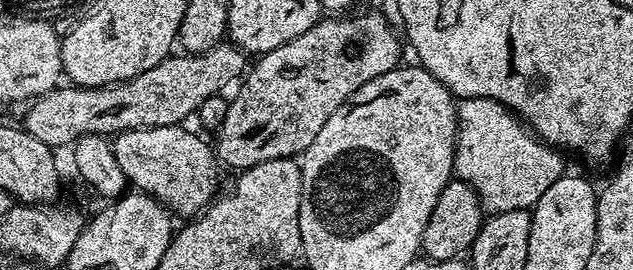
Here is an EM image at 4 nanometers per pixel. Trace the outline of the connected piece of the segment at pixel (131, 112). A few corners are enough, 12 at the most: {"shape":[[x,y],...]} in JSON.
{"shape":[[232,42],[108,88],[58,86],[23,127],[57,150],[181,124],[247,72]]}

